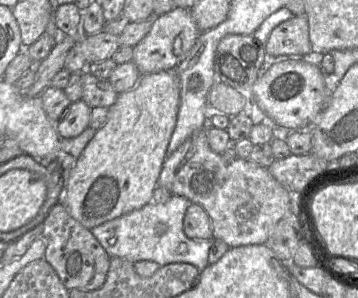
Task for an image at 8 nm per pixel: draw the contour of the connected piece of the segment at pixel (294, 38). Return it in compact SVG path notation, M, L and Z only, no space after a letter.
M294 16L276 26L268 38L265 51L271 56L306 55L312 52L306 16Z

